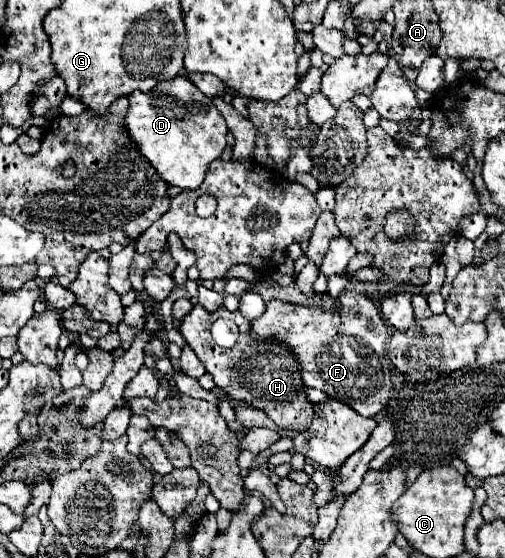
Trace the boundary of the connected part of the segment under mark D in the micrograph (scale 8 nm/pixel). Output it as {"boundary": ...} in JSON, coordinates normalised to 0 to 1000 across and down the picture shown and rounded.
{"boundary":[[[349,136],[341,147],[317,147],[297,165],[261,165],[250,204],[250,229],[261,251],[317,315],[360,341],[392,337],[404,326],[412,294],[436,283],[448,265],[451,226],[424,190],[420,176],[400,168],[372,136]]]}

